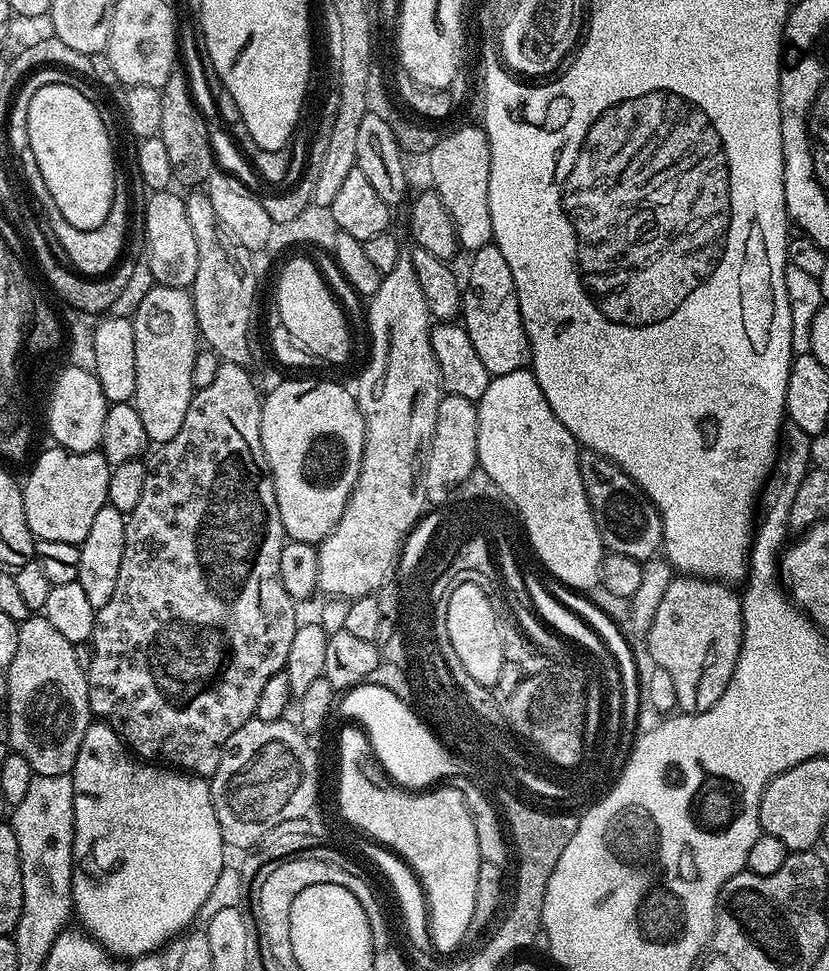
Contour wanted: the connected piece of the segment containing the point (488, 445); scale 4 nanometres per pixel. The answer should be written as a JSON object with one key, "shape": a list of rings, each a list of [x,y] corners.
{"shape":[[[519,368],[510,374],[502,374],[501,376],[493,376],[486,386],[486,394],[482,394],[482,398],[476,404],[476,413],[478,414],[478,442],[476,443],[476,458],[479,467],[483,469],[484,474],[492,479],[498,487],[501,488],[501,494],[505,501],[516,507],[516,512],[520,515],[520,520],[524,523],[522,526],[523,534],[531,534],[536,540],[536,547],[532,552],[539,550],[544,555],[544,560],[550,561],[550,570],[555,579],[561,580],[564,584],[576,588],[572,590],[588,590],[584,588],[597,587],[600,584],[600,567],[606,555],[606,549],[602,538],[598,534],[598,526],[594,522],[594,514],[590,510],[590,502],[586,498],[586,490],[582,486],[582,474],[578,474],[578,442],[570,434],[570,430],[566,430],[566,426],[562,426],[562,422],[558,422],[558,418],[554,414],[554,410],[550,410],[550,406],[546,402],[546,394],[542,394],[542,390],[538,386],[536,377],[531,371]]]}

